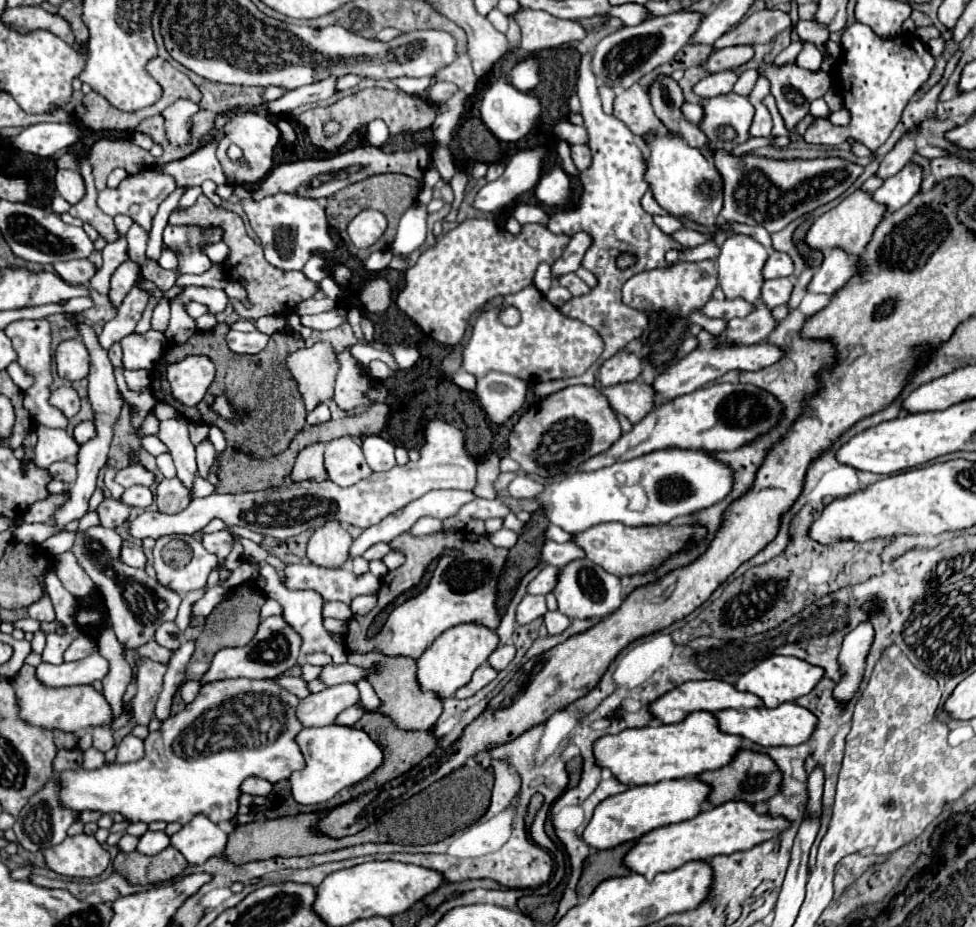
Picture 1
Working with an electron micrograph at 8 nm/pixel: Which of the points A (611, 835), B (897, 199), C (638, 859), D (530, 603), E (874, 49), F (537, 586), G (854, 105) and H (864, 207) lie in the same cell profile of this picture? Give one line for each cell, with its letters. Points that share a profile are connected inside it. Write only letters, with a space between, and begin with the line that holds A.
A
B
C
D
E G
F
H

